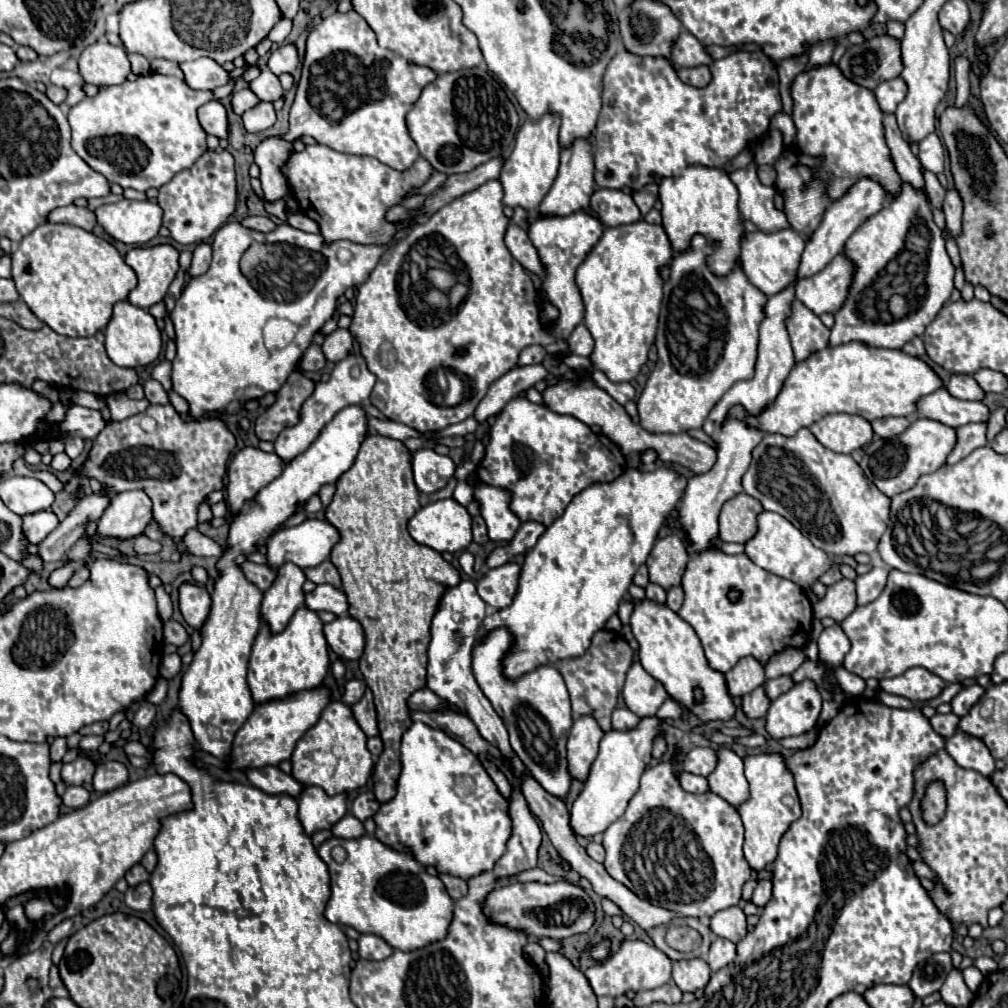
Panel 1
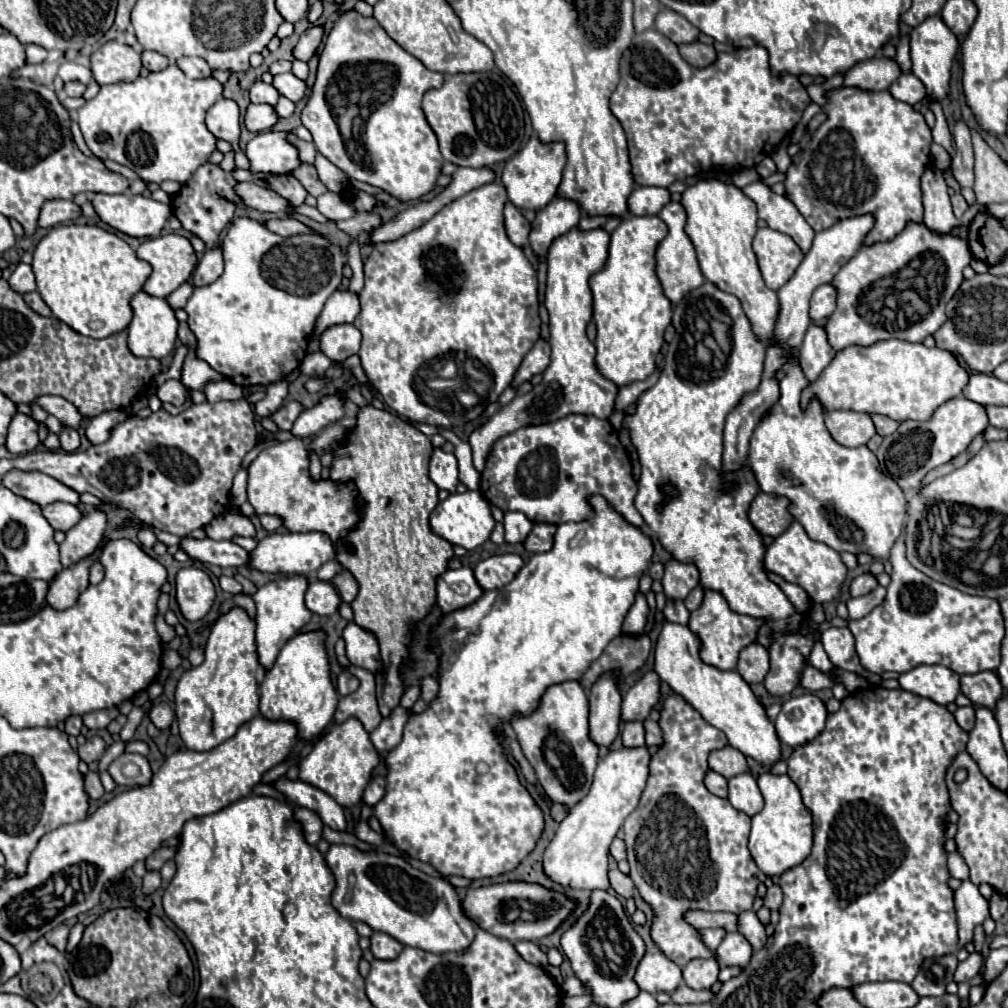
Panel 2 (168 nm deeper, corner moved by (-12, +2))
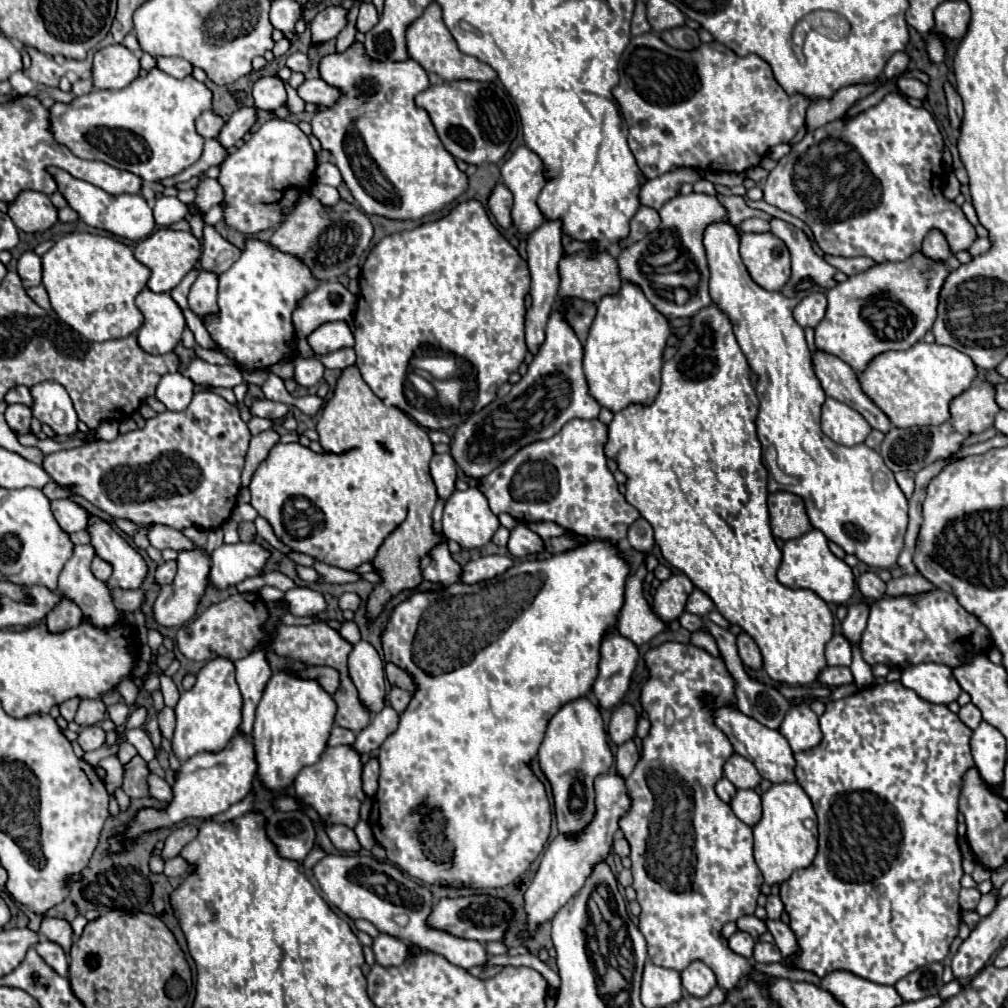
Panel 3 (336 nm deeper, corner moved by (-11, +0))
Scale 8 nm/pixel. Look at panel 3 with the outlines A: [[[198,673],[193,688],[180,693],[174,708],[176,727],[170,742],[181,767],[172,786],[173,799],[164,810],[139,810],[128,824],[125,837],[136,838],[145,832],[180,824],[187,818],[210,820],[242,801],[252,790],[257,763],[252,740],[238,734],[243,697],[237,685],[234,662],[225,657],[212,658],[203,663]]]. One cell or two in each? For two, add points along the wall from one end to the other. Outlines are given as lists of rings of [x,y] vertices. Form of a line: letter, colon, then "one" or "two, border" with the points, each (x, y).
A: two, border (237, 734), (218, 752), (199, 752), (181, 762)

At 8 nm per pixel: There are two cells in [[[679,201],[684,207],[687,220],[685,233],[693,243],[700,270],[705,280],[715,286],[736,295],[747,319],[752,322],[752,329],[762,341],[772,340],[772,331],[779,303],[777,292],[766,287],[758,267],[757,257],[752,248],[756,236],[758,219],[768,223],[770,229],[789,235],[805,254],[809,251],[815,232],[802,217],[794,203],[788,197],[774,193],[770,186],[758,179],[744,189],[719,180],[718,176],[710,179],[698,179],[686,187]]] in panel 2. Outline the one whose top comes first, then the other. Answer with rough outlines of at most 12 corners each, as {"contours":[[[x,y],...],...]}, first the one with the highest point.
{"contours":[[[698,179],[679,201],[705,280],[772,340],[779,303],[752,248],[758,208]],[[758,179],[744,189],[770,229],[805,254],[815,232],[788,197]]]}

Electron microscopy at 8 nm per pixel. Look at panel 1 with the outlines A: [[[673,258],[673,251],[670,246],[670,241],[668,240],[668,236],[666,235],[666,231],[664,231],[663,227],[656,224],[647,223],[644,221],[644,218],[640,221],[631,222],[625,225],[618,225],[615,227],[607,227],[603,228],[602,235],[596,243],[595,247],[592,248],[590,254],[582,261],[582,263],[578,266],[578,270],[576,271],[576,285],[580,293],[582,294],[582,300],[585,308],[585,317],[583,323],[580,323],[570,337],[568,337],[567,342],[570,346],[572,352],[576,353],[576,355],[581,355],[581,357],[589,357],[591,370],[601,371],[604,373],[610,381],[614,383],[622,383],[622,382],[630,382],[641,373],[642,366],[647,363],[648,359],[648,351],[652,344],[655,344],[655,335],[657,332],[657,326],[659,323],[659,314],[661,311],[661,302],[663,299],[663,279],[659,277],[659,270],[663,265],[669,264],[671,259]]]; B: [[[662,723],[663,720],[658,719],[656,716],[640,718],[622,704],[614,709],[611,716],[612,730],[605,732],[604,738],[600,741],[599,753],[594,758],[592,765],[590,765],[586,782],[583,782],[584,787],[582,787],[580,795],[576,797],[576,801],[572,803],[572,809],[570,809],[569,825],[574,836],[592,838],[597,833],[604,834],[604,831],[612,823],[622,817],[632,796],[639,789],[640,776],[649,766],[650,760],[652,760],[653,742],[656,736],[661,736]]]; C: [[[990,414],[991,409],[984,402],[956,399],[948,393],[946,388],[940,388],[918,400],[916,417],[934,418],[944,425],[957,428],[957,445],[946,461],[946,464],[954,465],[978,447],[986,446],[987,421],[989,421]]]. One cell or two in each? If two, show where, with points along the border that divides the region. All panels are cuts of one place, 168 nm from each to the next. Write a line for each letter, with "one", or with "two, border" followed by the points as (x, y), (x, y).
A: two, border (583, 323), (593, 339), (593, 348), (589, 356)
B: two, border (641, 718), (635, 727), (629, 730), (612, 729)
C: two, border (986, 424), (973, 421), (956, 427)

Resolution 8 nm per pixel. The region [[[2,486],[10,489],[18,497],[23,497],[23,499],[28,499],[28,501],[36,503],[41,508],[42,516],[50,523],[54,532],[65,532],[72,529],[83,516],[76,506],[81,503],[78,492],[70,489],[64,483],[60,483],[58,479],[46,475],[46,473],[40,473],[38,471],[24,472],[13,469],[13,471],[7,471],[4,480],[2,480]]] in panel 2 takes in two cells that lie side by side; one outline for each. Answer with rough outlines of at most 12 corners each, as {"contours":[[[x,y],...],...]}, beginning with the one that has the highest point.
{"contours":[[[7,471],[2,486],[40,508],[81,503],[74,489],[38,471]],[[50,503],[42,516],[55,531],[72,529],[83,516],[71,503]]]}

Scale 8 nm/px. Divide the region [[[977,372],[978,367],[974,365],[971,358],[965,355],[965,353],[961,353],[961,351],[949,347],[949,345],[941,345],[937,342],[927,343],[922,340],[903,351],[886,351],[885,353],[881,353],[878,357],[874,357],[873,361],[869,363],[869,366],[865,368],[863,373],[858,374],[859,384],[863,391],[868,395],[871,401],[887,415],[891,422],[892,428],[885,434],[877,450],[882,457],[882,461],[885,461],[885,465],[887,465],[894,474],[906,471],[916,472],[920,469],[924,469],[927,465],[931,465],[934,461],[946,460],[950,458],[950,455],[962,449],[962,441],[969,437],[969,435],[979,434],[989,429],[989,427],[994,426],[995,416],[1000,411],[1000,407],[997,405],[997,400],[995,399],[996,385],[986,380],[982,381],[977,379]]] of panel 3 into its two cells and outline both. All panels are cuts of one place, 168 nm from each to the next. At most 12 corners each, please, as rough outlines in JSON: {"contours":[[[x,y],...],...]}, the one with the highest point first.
{"contours":[[[918,341],[859,384],[892,427],[937,426],[977,380],[971,358]],[[977,379],[937,426],[890,428],[877,448],[896,474],[950,458],[994,426],[995,384]]]}

